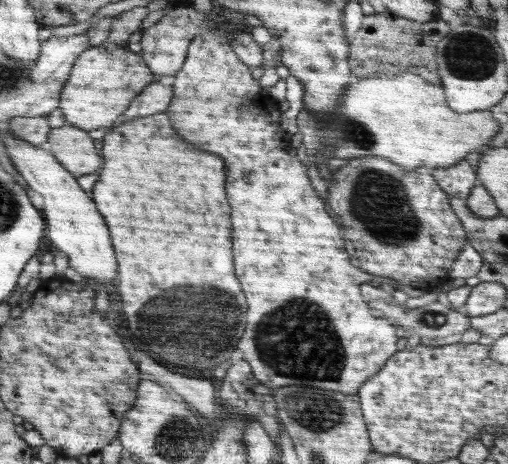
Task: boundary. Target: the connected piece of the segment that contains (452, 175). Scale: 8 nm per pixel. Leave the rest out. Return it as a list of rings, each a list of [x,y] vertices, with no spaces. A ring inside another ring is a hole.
[[[466,160],[449,168],[433,168],[432,176],[436,183],[451,198],[467,199],[470,191],[477,185],[476,172]]]

